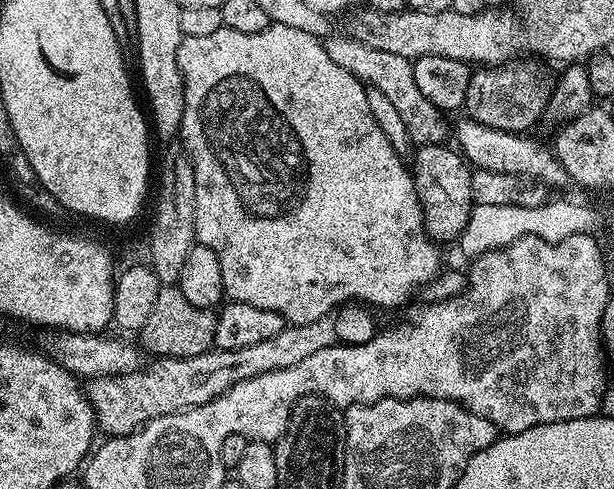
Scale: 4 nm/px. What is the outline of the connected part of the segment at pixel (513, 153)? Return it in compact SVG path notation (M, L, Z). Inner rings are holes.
M462 118L457 128L455 124L455 136L456 132L456 147L473 168L499 170L503 174L515 174L516 176L530 176L550 186L570 183L571 179L565 172L564 166L557 160L554 149L544 148L539 141L532 140L532 135L495 130L491 126L483 126L468 118Z

